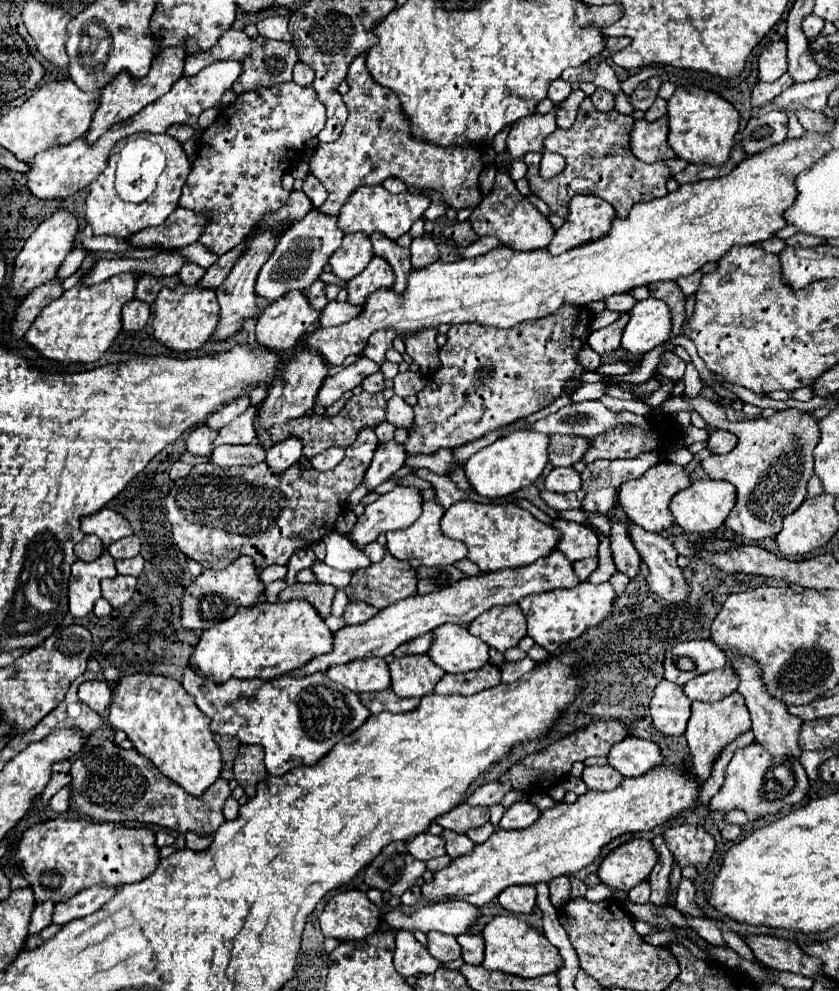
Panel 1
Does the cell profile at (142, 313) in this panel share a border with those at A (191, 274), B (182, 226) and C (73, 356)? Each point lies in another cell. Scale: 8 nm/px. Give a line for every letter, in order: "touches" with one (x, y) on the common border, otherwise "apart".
A: apart
B: apart
C: touches (120, 312)

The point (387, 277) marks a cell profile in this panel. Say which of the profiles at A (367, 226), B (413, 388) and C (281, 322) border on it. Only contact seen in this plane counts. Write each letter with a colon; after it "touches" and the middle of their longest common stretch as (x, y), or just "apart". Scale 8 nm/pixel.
A: apart
B: apart
C: apart

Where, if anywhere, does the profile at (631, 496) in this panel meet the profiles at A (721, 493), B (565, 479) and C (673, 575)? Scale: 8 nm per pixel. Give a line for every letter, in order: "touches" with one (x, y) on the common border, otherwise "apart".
A: touches (671, 499)
B: apart
C: touches (643, 527)

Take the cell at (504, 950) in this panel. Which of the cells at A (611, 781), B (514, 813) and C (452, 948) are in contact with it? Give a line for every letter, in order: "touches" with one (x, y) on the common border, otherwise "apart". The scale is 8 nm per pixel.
A: apart
B: apart
C: apart

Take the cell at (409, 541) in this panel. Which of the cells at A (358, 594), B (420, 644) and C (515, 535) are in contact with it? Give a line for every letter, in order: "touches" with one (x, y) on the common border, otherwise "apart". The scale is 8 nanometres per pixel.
A: touches (402, 560)
B: apart
C: touches (452, 538)

